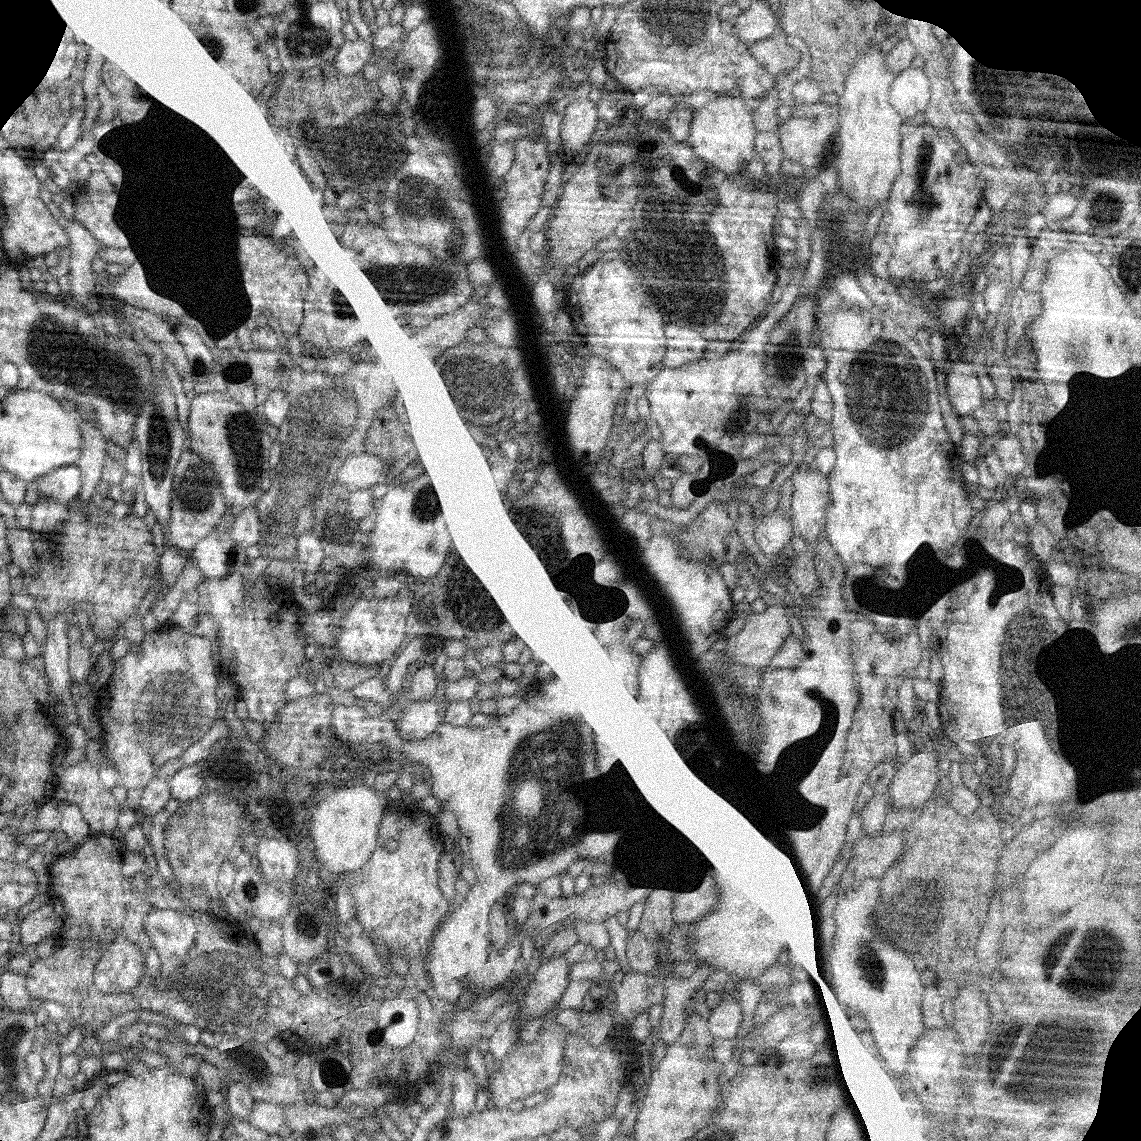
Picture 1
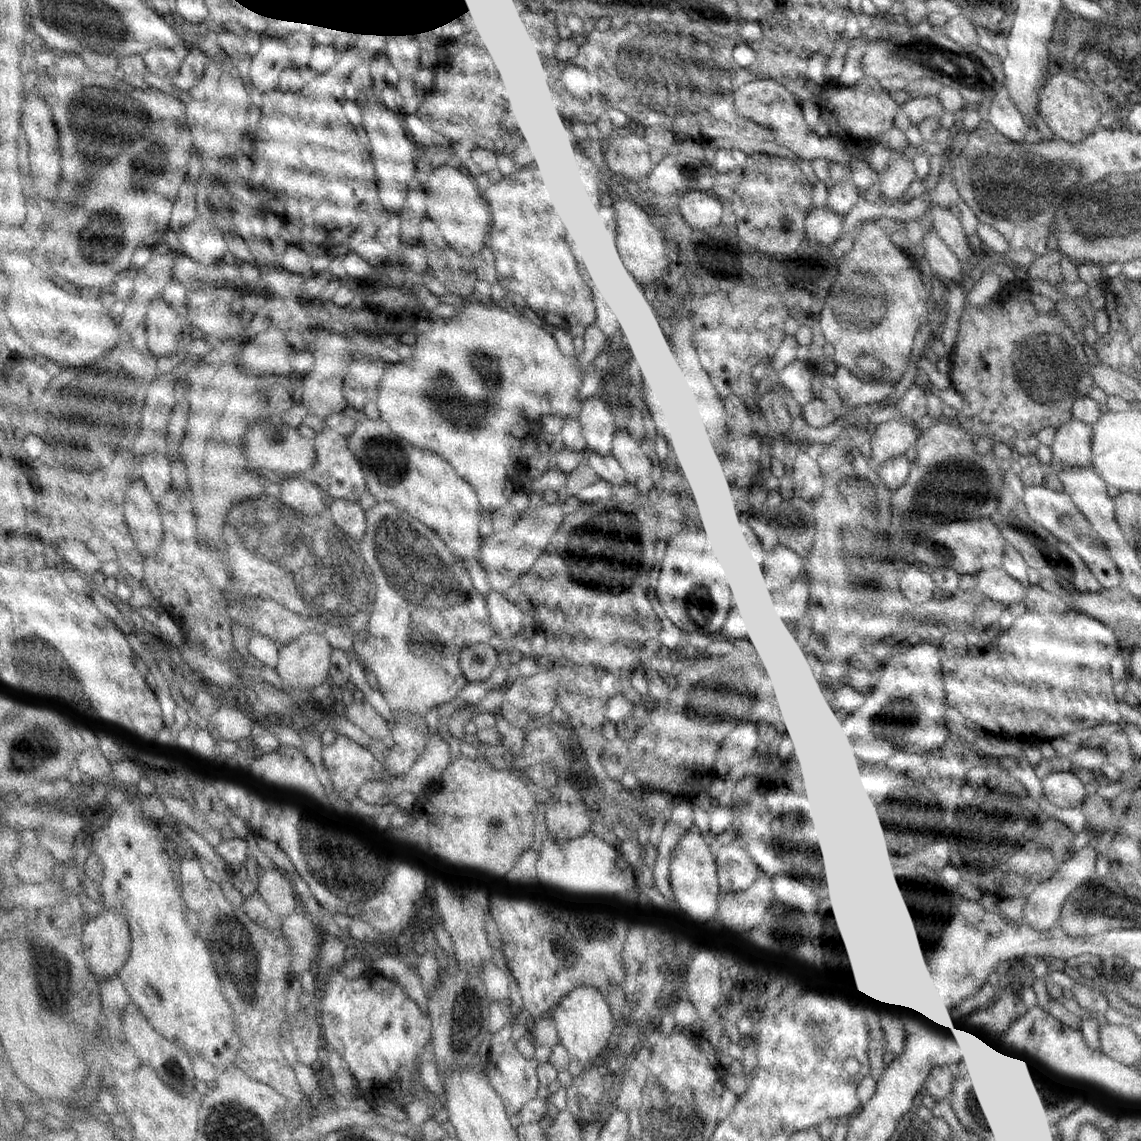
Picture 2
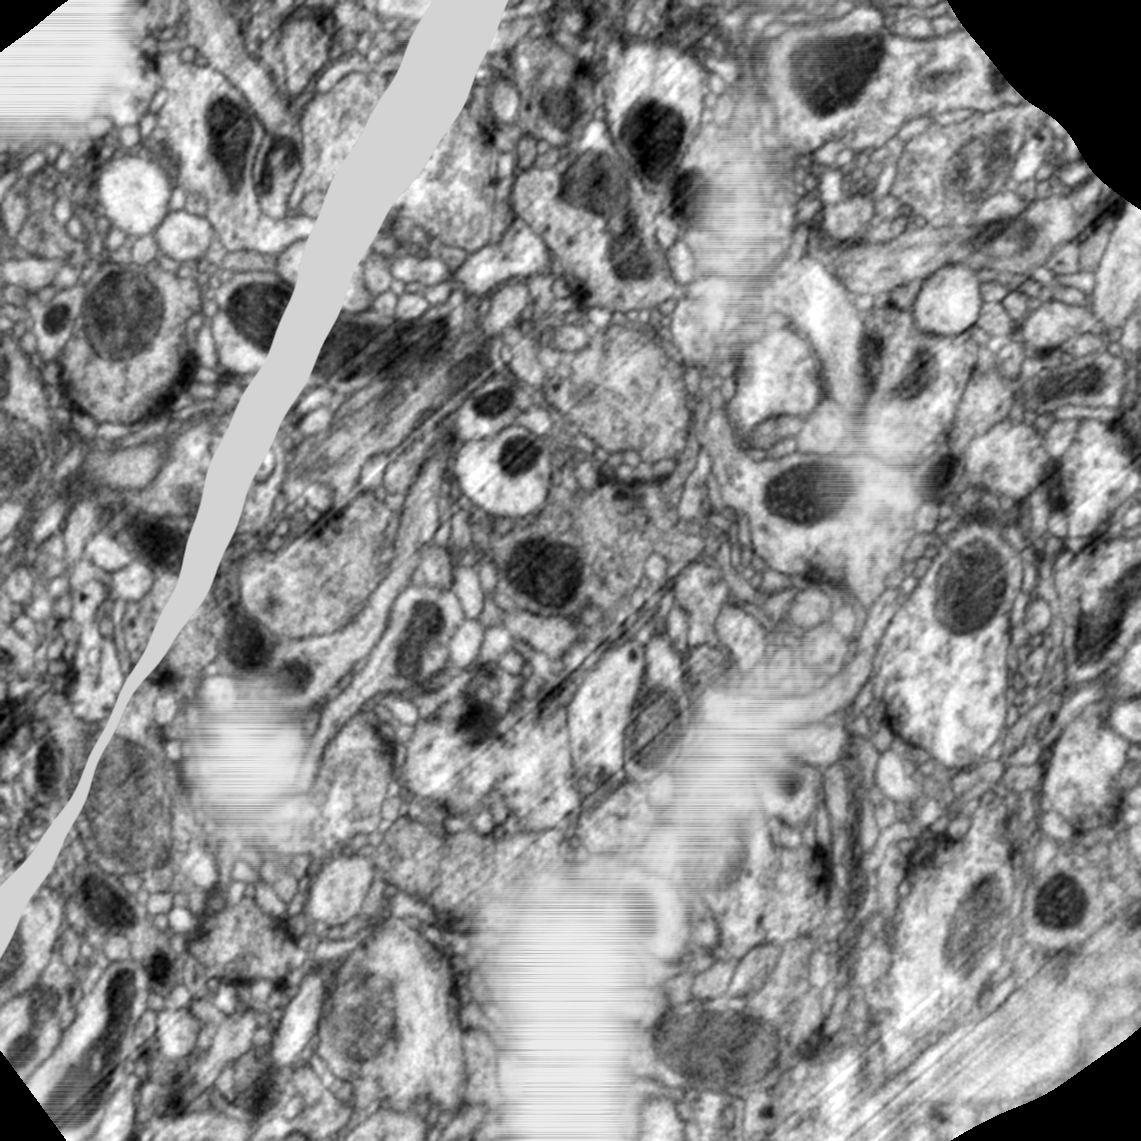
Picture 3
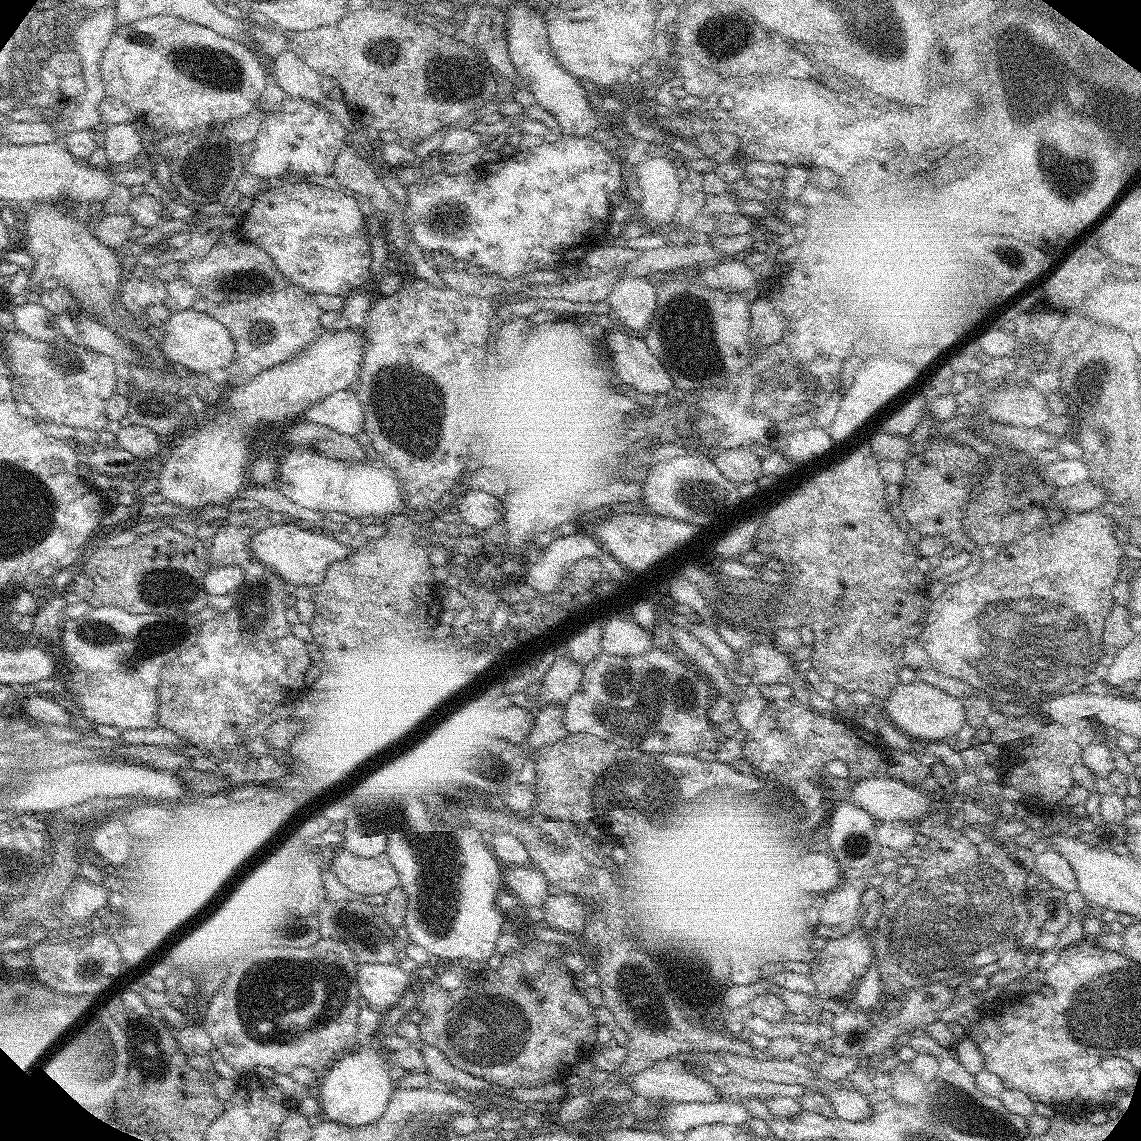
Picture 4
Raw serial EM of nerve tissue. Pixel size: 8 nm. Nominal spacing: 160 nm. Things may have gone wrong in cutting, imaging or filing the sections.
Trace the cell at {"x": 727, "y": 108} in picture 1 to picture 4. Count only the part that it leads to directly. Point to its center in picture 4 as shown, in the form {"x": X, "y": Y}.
{"x": 192, "y": 342}

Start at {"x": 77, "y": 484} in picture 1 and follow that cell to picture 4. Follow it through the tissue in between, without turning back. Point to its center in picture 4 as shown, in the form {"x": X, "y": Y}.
{"x": 380, "y": 985}

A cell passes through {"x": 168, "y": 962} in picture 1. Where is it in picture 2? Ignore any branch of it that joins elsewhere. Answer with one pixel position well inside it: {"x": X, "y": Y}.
{"x": 765, "y": 102}

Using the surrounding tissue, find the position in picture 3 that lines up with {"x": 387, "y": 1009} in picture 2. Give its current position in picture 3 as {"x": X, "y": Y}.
{"x": 1066, "y": 463}

